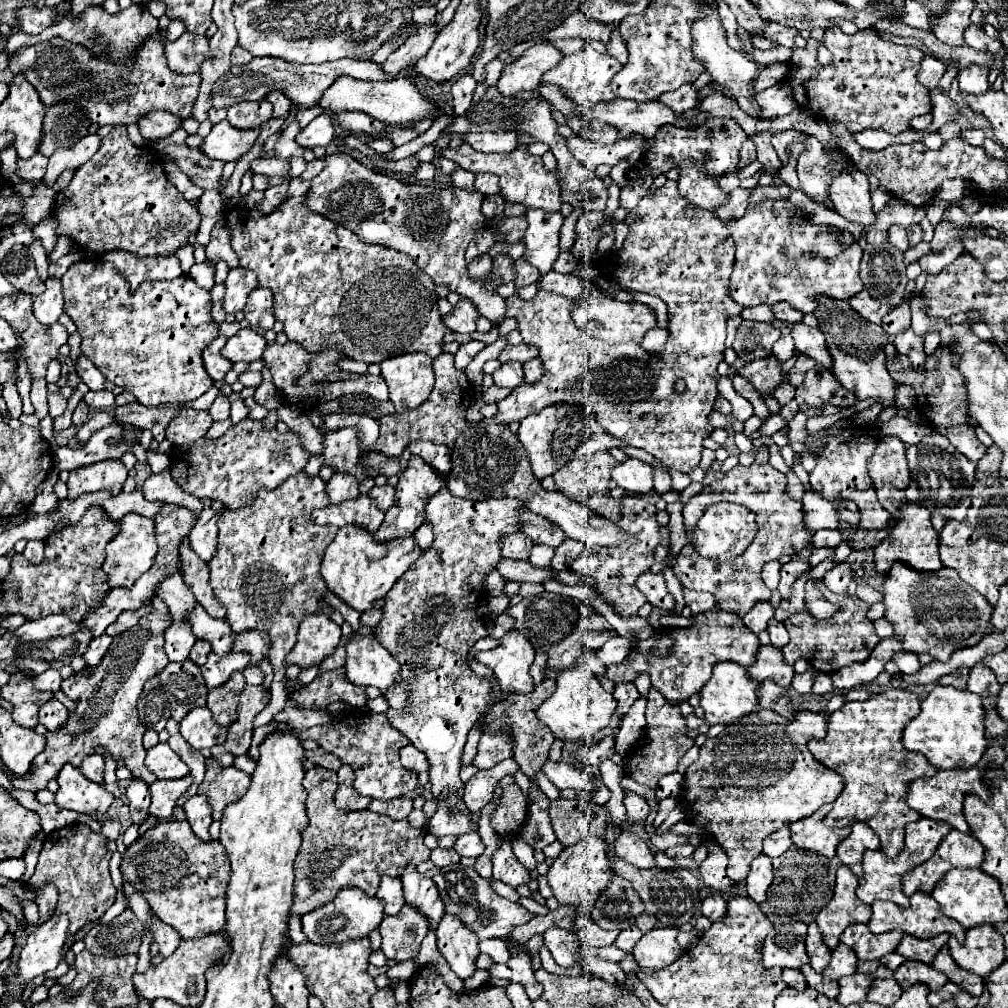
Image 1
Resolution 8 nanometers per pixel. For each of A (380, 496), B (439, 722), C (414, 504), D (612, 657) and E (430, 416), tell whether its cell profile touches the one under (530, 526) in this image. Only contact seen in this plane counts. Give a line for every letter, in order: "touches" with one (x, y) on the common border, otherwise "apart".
A: apart
B: touches (520, 519)
C: apart
D: apart
E: touches (550, 521)

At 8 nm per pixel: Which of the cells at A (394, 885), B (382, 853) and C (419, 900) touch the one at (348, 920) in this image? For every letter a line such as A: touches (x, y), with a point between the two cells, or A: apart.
A: touches (382, 904)
B: touches (335, 896)
C: apart

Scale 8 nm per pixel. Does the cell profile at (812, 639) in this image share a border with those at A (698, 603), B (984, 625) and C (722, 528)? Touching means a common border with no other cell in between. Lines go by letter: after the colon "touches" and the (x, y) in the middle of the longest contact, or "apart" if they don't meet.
A: apart
B: touches (858, 663)
C: apart

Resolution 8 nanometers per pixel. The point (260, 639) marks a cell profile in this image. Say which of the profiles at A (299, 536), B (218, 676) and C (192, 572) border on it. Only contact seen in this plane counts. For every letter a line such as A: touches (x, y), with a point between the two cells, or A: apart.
A: touches (263, 631)
B: touches (245, 653)
C: apart

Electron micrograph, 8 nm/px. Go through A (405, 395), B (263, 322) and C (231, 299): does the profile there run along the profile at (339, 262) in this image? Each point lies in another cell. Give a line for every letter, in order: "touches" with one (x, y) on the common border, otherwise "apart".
A: touches (406, 353)
B: touches (273, 300)
C: touches (251, 271)

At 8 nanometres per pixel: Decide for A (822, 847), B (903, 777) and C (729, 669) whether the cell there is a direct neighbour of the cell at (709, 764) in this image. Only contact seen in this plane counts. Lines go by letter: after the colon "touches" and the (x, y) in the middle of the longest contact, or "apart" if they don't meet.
A: touches (811, 814)
B: touches (823, 763)
C: touches (742, 716)

